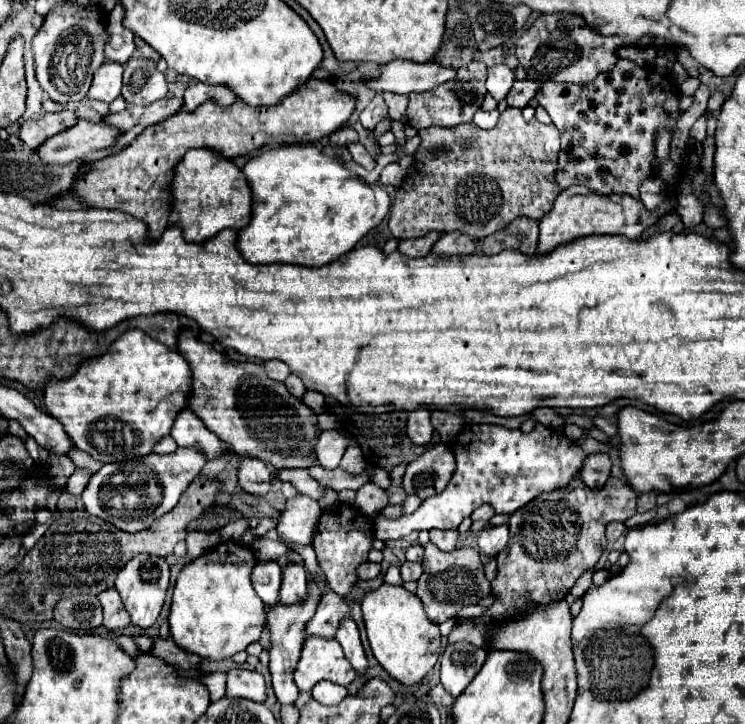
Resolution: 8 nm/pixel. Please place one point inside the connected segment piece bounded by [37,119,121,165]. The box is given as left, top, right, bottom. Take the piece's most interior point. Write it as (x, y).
(86, 136)

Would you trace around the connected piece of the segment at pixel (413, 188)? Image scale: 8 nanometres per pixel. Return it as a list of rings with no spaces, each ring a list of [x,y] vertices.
[[[507,107],[493,129],[483,131],[475,129],[473,147],[465,149],[459,145],[459,137],[463,131],[459,127],[445,129],[439,125],[431,125],[419,131],[421,145],[415,151],[415,163],[407,171],[401,187],[395,189],[395,199],[389,217],[389,229],[393,237],[407,239],[425,235],[429,231],[461,231],[475,239],[485,239],[487,235],[503,229],[515,217],[529,217],[539,221],[553,205],[561,187],[555,183],[557,173],[557,155],[559,155],[559,129],[551,125],[543,125],[537,119],[525,121],[521,109]]]

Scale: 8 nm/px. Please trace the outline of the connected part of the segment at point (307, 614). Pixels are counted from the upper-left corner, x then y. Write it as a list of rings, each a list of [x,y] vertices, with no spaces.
[[[309,575],[309,581],[307,581],[307,595],[301,603],[295,603],[295,605],[283,605],[283,603],[277,603],[273,605],[271,609],[267,609],[267,631],[269,631],[269,671],[271,671],[271,679],[273,679],[273,689],[275,689],[275,695],[279,699],[281,705],[291,705],[295,703],[297,695],[299,695],[299,689],[293,681],[293,671],[297,667],[297,661],[301,657],[301,647],[305,643],[305,629],[307,629],[307,623],[311,621],[311,617],[315,615],[315,609],[321,601],[321,587],[317,585],[317,575]]]

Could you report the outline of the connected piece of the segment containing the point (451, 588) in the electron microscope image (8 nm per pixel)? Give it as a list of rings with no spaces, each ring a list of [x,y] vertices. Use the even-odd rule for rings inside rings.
[[[427,543],[423,569],[425,571],[417,581],[415,595],[421,599],[427,617],[437,625],[447,619],[453,619],[461,607],[477,605],[479,597],[487,597],[491,593],[491,585],[483,573],[481,557],[473,547],[459,547],[451,553],[445,553],[437,545]]]

